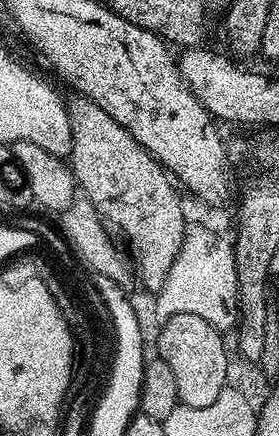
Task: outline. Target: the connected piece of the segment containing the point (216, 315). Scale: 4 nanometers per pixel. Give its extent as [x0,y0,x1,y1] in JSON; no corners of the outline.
[154,226,239,333]

